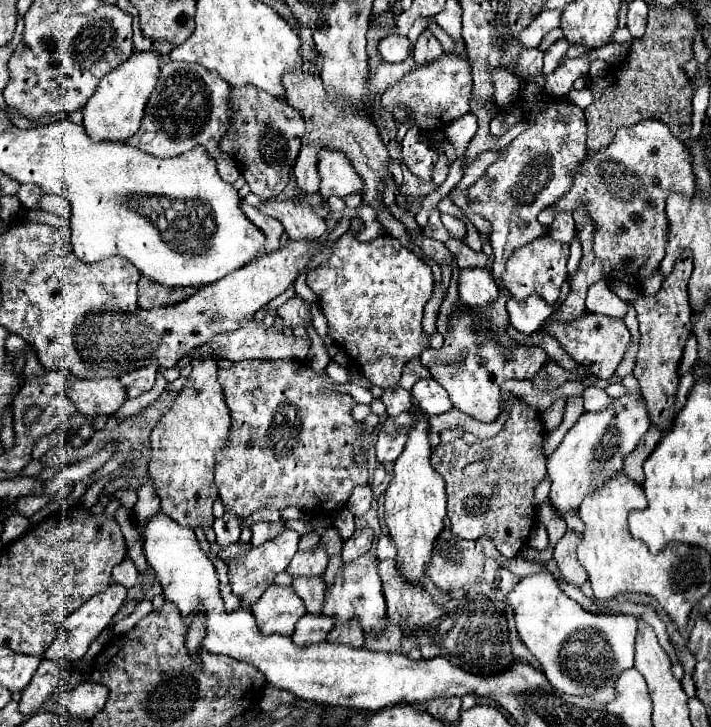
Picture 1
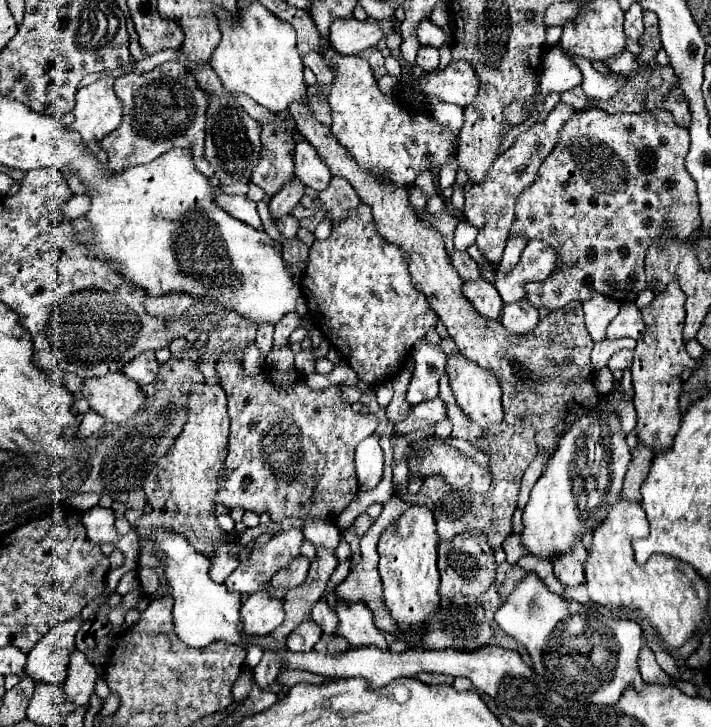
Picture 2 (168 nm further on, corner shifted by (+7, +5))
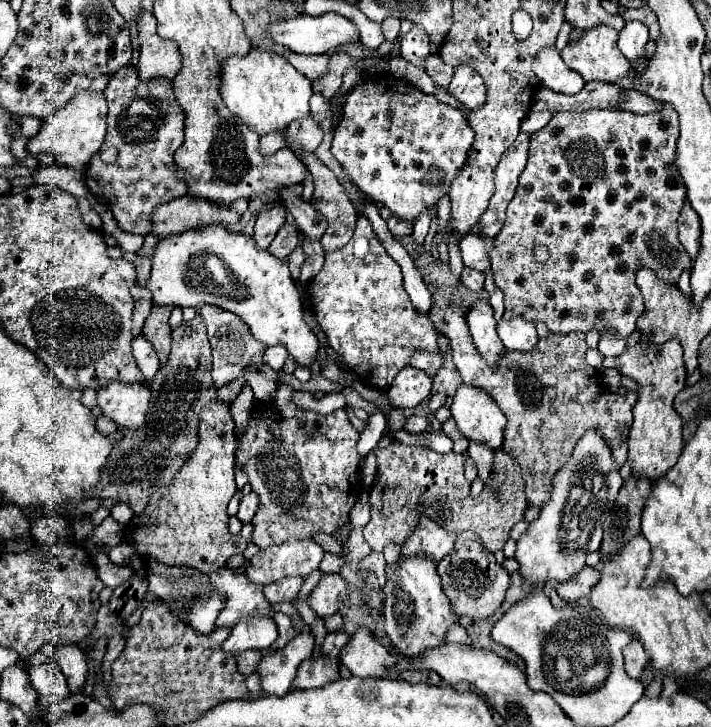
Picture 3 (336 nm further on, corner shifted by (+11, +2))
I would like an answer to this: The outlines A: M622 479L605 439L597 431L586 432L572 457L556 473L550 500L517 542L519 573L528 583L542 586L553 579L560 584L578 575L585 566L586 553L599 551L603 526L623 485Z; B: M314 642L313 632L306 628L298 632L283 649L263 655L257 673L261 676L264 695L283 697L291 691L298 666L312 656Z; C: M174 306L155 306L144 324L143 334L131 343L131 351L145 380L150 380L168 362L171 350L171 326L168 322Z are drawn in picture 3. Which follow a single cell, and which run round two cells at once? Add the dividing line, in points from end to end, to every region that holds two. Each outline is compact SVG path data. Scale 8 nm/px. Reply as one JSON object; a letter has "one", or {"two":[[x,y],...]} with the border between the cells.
{"A":"one","B":"one","C":{"two":[[143,334],[153,346],[160,367]]}}

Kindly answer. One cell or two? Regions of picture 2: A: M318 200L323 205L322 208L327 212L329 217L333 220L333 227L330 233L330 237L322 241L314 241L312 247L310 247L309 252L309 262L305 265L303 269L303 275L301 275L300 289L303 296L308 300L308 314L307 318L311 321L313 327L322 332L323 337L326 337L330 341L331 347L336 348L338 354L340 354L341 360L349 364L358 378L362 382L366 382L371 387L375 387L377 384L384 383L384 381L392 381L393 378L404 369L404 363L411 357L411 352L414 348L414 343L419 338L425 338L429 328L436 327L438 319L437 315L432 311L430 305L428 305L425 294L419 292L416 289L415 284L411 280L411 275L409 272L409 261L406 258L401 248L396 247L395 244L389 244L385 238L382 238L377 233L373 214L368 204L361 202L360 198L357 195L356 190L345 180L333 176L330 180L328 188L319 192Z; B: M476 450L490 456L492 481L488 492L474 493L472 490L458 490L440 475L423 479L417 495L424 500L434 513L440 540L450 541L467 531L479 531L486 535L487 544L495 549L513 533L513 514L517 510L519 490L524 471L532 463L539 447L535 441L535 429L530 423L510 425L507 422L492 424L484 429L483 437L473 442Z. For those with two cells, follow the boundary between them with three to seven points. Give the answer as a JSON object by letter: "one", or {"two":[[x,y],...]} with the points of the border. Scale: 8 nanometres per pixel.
{"A":{"two":[[361,203],[352,208],[334,224]]},"B":"one"}

